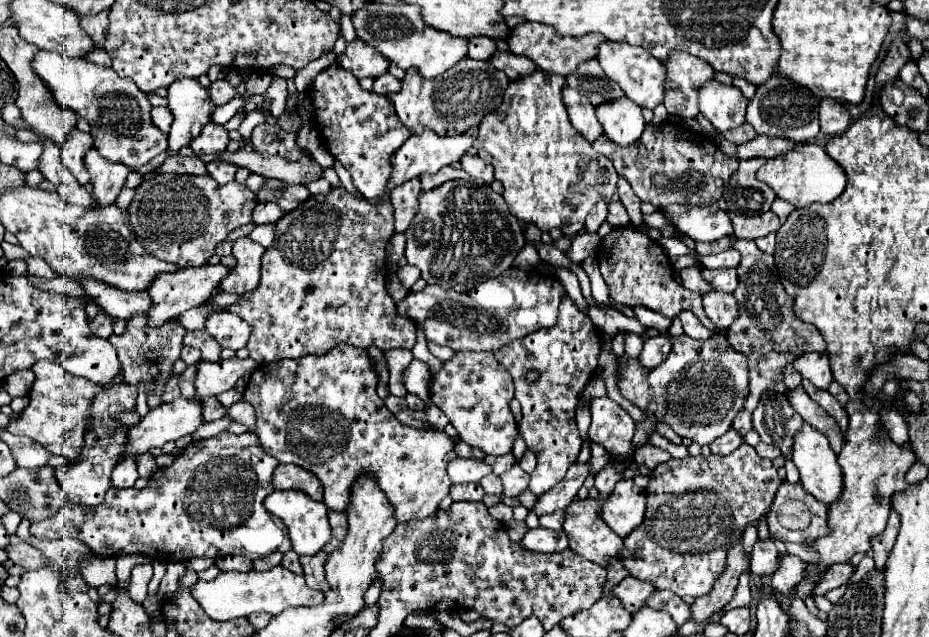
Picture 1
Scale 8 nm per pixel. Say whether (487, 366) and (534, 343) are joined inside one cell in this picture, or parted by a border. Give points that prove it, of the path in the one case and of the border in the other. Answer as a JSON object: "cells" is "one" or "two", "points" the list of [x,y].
{"cells":"two","points":[[494,354],[494,357],[508,370],[508,373],[510,373],[512,379],[514,380],[515,398]]}

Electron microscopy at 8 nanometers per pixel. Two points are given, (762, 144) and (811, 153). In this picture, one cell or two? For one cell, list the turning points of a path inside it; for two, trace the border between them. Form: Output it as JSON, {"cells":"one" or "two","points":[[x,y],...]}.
{"cells":"two","points":[[767,160],[773,159],[774,157],[779,157],[781,154],[787,153],[790,149],[793,149],[795,147],[795,144]]}

